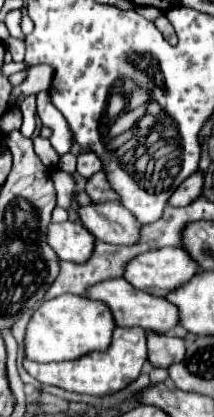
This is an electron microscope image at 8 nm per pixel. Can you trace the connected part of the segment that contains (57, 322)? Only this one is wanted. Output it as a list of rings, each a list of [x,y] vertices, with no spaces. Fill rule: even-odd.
[[[64,294],[42,302],[40,308],[32,312],[24,336],[24,354],[34,362],[74,360],[92,350],[106,350],[114,328],[114,320],[110,318],[110,310],[106,310],[106,306],[98,306],[98,302],[90,302],[86,296]]]

